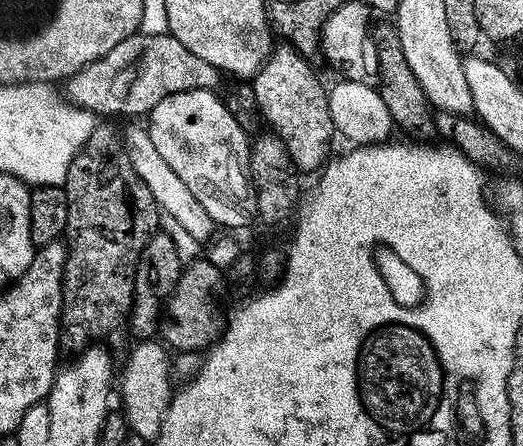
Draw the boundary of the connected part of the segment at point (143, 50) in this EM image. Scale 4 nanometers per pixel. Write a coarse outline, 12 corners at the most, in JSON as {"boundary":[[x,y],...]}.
{"boundary":[[138,32],[79,68],[76,107],[145,116],[216,89],[219,69],[170,33]]}

